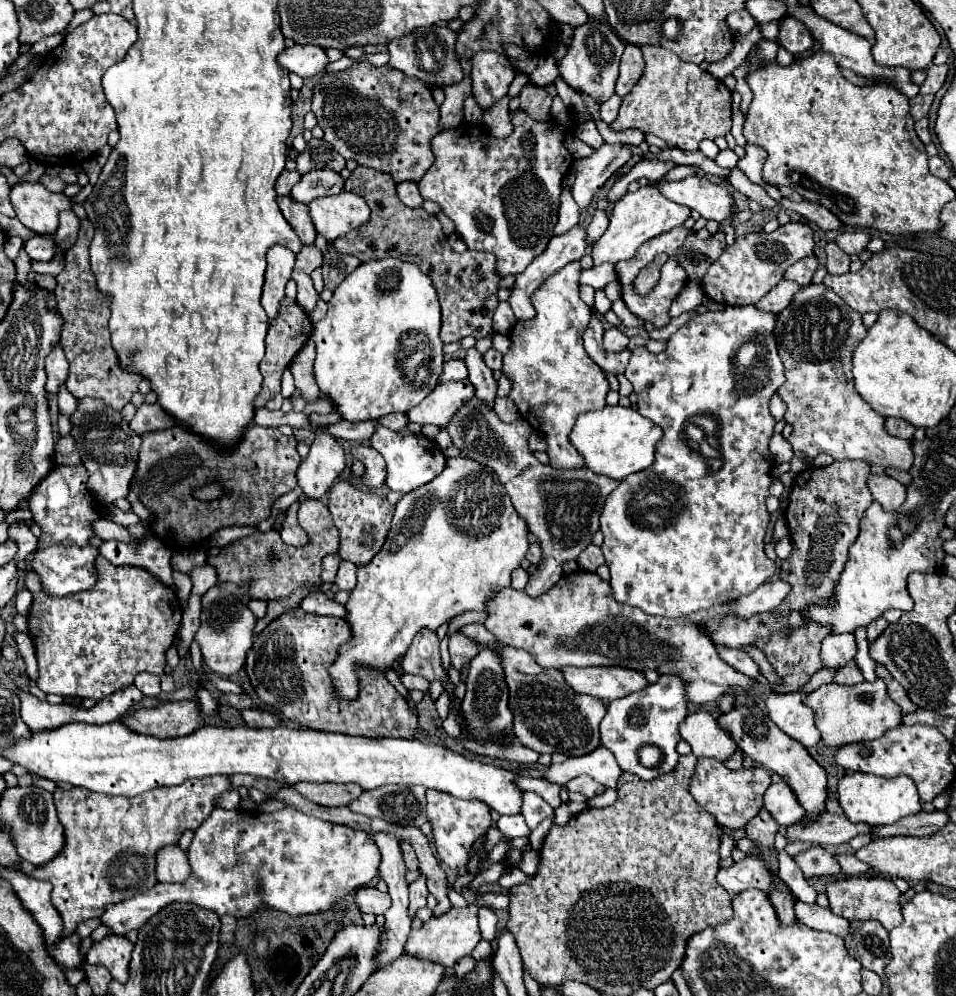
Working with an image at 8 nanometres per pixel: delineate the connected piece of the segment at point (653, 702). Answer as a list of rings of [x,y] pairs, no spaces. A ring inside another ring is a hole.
[[[662,675],[658,679],[658,683],[654,685],[648,685],[646,689],[638,691],[638,693],[632,693],[632,695],[626,695],[622,699],[616,699],[608,705],[608,713],[606,717],[602,719],[600,723],[600,739],[602,739],[602,745],[608,747],[618,765],[624,769],[624,771],[632,771],[634,775],[642,777],[642,779],[656,779],[660,777],[662,773],[668,773],[676,767],[678,763],[678,751],[676,751],[676,745],[680,743],[680,733],[678,733],[678,725],[684,721],[686,717],[686,705],[688,705],[688,699],[684,695],[684,683],[676,677],[676,675]],[[634,713],[640,713],[642,715],[642,721],[644,723],[632,723],[632,727],[628,727],[630,723],[630,717]],[[642,745],[656,745],[660,747],[660,751],[664,753],[664,761],[654,767],[654,769],[648,769],[644,767],[640,761],[638,761],[638,749]]]

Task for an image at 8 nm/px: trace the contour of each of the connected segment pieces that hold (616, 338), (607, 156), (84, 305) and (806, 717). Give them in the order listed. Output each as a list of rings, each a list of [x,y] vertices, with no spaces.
[[[610,327],[604,331],[604,349],[606,351],[624,351],[628,347],[628,337],[618,329],[618,327]]]
[[[604,143],[590,157],[574,161],[576,181],[572,185],[572,195],[582,211],[588,211],[594,195],[602,189],[610,175],[630,159],[630,155],[632,153],[624,145]]]
[[[88,219],[80,221],[80,233],[76,243],[64,253],[64,269],[60,275],[56,275],[56,303],[64,317],[64,331],[60,339],[60,347],[66,353],[66,359],[70,363],[70,375],[66,381],[68,391],[76,399],[92,397],[102,399],[112,409],[122,411],[126,403],[130,403],[132,395],[138,391],[138,383],[142,381],[140,375],[126,371],[120,367],[120,359],[116,359],[116,349],[110,343],[108,335],[108,319],[110,319],[110,299],[98,291],[96,287],[96,275],[92,275],[90,269],[90,255],[88,247],[92,241],[92,223]]]
[[[772,691],[766,699],[770,719],[792,739],[800,741],[804,747],[812,747],[820,741],[820,731],[814,725],[812,709],[802,703],[802,693],[780,695]]]

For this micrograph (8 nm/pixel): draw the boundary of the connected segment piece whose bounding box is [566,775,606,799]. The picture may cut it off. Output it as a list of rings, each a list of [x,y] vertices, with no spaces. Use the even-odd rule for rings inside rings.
[[[580,775],[580,777],[572,779],[572,781],[568,781],[566,787],[568,787],[570,791],[580,791],[580,793],[584,793],[588,799],[592,799],[592,797],[596,797],[596,795],[602,795],[602,793],[606,791],[604,785],[596,783],[596,781],[590,779],[588,775]]]

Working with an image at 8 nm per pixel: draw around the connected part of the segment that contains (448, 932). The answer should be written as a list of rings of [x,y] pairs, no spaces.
[[[472,903],[466,909],[458,909],[454,907],[452,911],[448,911],[442,917],[430,919],[428,923],[424,923],[420,929],[412,929],[408,935],[408,941],[404,945],[404,953],[424,959],[424,961],[432,961],[432,963],[440,963],[446,969],[452,969],[454,963],[464,957],[470,955],[472,949],[478,945],[480,937],[480,929],[478,929],[478,907]]]

